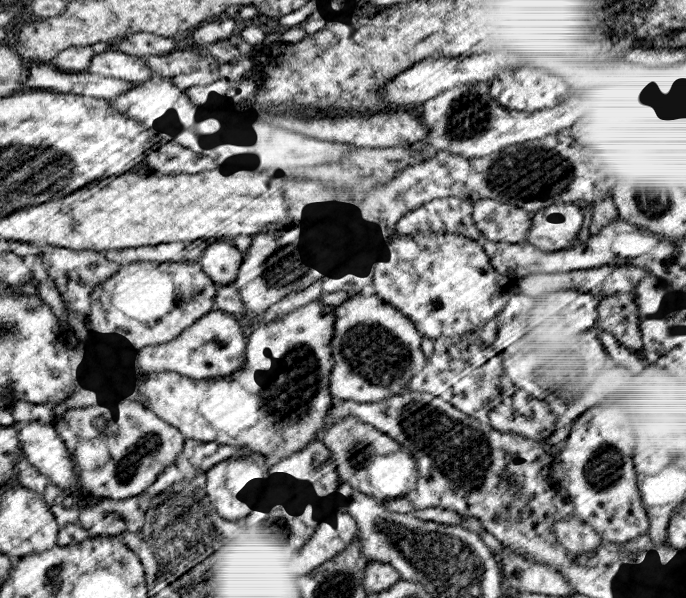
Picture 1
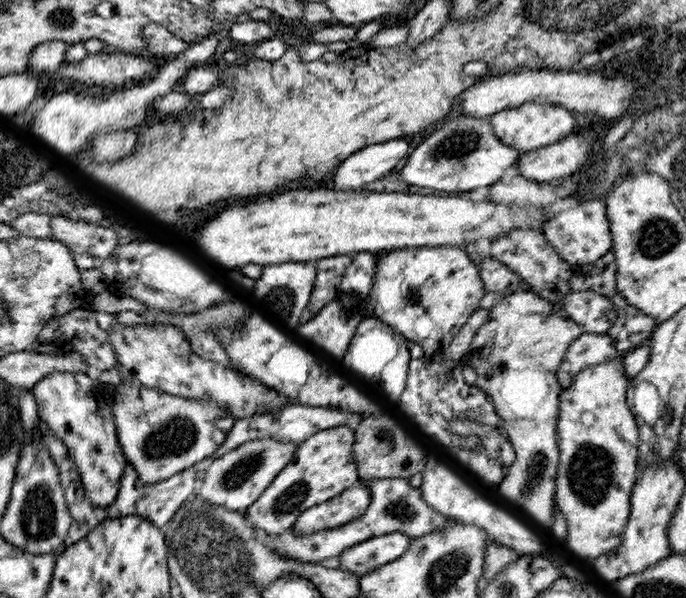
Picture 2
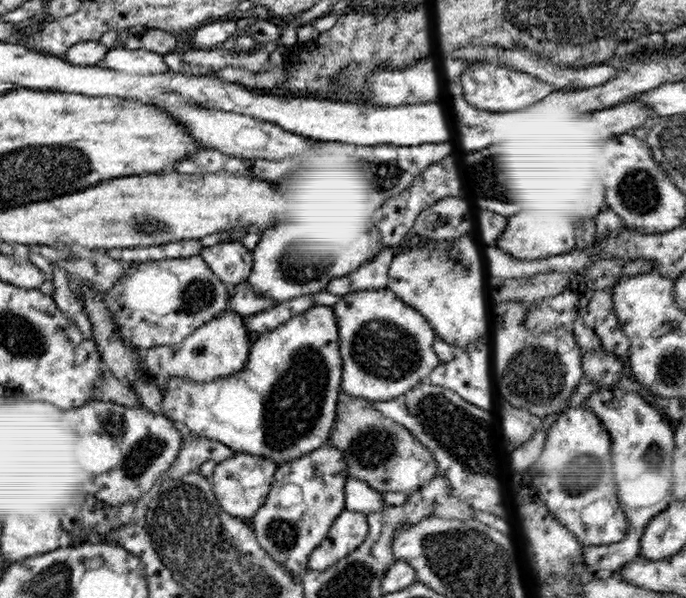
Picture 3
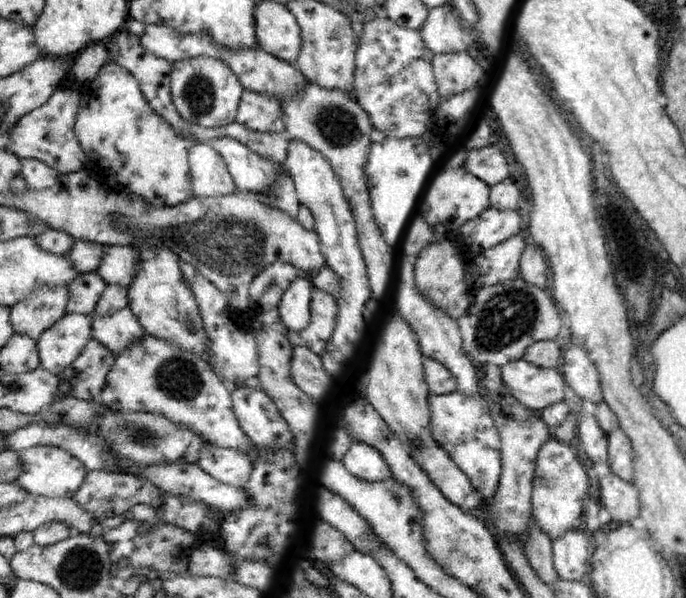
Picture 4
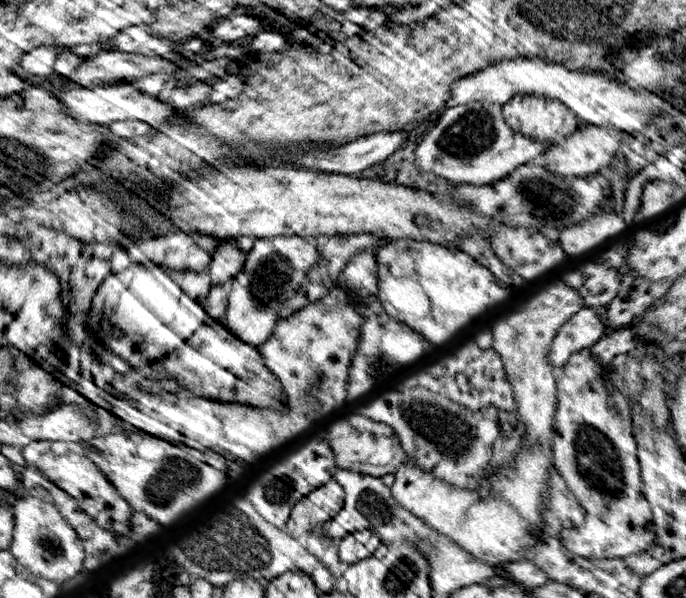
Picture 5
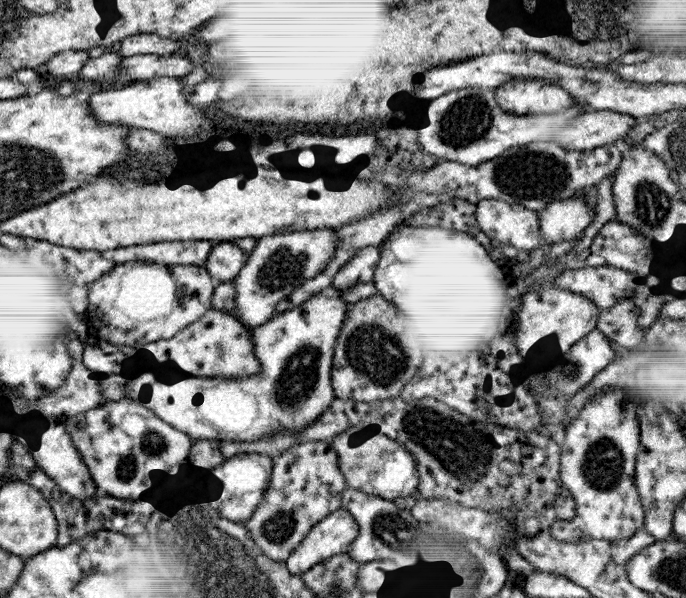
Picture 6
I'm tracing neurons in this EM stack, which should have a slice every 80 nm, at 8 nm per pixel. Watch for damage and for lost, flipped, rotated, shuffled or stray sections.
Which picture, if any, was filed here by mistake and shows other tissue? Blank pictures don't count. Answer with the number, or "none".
4

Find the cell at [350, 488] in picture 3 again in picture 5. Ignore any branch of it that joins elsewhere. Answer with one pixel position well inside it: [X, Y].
[366, 502]

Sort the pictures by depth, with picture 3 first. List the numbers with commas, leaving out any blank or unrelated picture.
3, 1, 6, 5, 2

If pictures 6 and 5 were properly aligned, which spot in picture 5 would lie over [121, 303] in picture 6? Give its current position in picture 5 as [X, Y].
[124, 316]

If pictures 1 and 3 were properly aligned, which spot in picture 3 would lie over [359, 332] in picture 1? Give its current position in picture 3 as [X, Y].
[372, 329]

